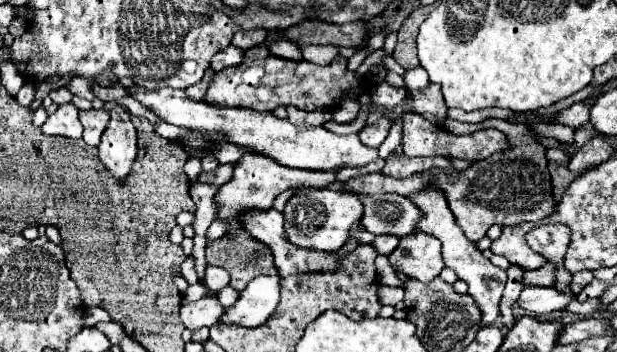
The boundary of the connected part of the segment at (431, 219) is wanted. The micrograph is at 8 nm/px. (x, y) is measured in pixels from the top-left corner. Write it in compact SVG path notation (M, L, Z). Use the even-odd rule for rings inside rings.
M424 187L422 191L412 193L408 199L412 203L416 203L416 207L420 207L420 213L422 213L420 225L416 225L414 233L422 231L426 235L434 235L436 239L440 239L442 249L444 249L446 267L450 267L458 275L458 279L468 283L468 295L472 295L472 299L478 303L478 307L482 311L482 327L490 325L500 315L498 303L500 303L500 297L502 297L502 291L504 291L504 285L506 285L506 271L492 265L490 259L486 259L478 251L478 247L472 241L466 239L464 231L460 231L452 211L448 209L444 193L438 187Z

